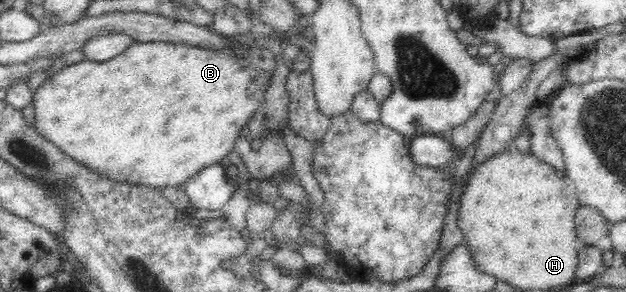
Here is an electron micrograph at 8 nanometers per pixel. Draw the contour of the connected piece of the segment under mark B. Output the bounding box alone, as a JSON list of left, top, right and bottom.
[32,41,276,189]

